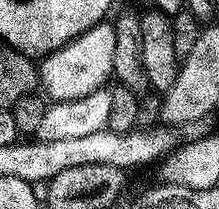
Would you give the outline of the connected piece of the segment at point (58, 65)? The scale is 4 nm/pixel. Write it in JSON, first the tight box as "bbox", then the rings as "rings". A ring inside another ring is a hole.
{"bbox":[38,21,115,102],"rings":[[[111,21],[99,22],[82,32],[74,40],[70,40],[62,48],[52,54],[45,54],[38,62],[38,82],[49,94],[52,102],[62,100],[78,100],[88,96],[90,92],[109,85],[108,78],[113,77],[115,28]]]}

